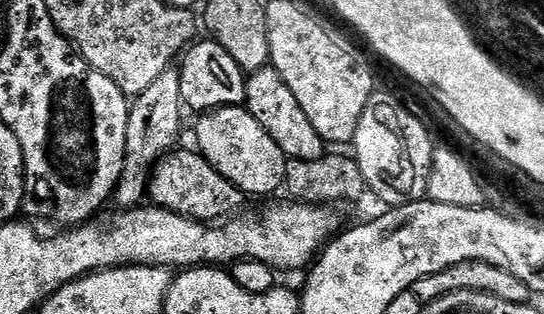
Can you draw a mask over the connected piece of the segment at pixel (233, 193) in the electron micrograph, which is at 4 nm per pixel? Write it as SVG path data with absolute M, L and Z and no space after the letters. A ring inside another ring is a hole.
M177 148L152 167L148 179L151 205L205 224L220 224L239 215L246 196L234 184L230 184L226 176L216 171L203 154L192 150Z

